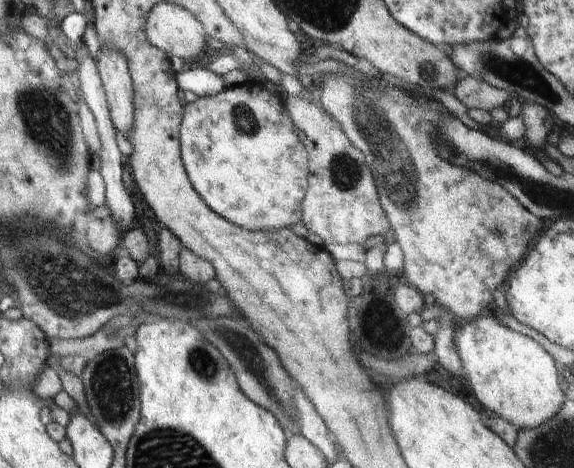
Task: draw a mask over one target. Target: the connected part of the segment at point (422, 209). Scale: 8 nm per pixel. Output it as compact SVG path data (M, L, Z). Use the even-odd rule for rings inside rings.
M368 66L360 72L365 74L363 80L341 72L326 72L319 88L318 103L326 115L342 128L348 141L362 153L368 164L378 189L379 202L391 227L391 240L399 243L404 254L403 281L412 284L422 294L432 293L435 303L448 308L460 322L472 321L489 311L493 303L492 290L508 269L518 267L547 223L530 215L502 185L490 183L470 169L442 161L434 153L435 130L450 113L440 102L432 97L422 100L422 90L418 87L413 90L404 88L392 75L376 76L379 72ZM496 229L502 231L502 237L494 235Z

